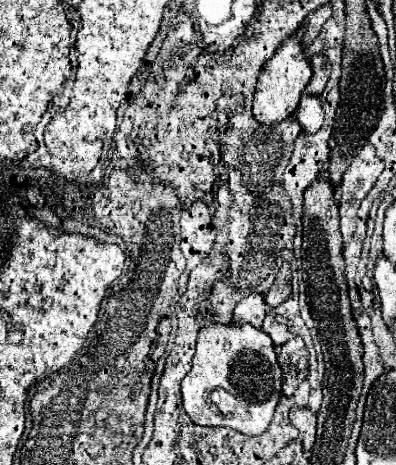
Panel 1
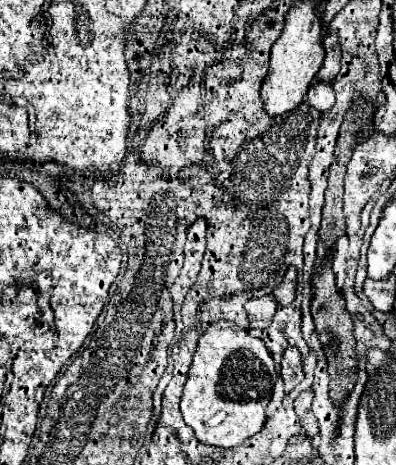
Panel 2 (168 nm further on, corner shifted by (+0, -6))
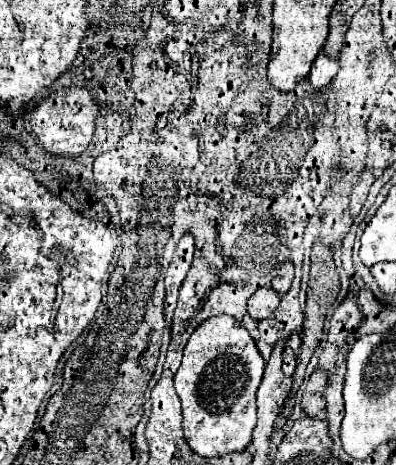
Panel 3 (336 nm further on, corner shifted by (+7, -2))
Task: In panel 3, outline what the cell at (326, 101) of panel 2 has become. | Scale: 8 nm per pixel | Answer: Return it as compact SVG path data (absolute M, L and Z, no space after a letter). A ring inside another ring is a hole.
M321 50L321 52L319 52L319 56L315 58L313 66L311 66L309 80L311 80L311 84L313 84L313 86L323 88L325 84L329 84L329 82L335 78L337 70L339 70L339 60L337 60L337 58L327 56L327 54Z

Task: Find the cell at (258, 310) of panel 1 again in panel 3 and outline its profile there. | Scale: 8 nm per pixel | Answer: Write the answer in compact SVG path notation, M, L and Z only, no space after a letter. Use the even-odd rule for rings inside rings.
M259 288L247 302L247 310L255 320L269 318L281 302L281 296L273 288Z

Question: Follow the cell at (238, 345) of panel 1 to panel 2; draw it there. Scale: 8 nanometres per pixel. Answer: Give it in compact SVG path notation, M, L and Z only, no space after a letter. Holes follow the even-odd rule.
M226 320L214 322L198 340L198 348L194 352L188 380L184 384L184 394L180 400L184 422L194 430L196 438L202 444L214 444L220 448L238 446L262 430L266 422L266 406L272 398L276 380L278 380L278 374L276 374L272 356L260 338L250 336L238 324L232 324Z

